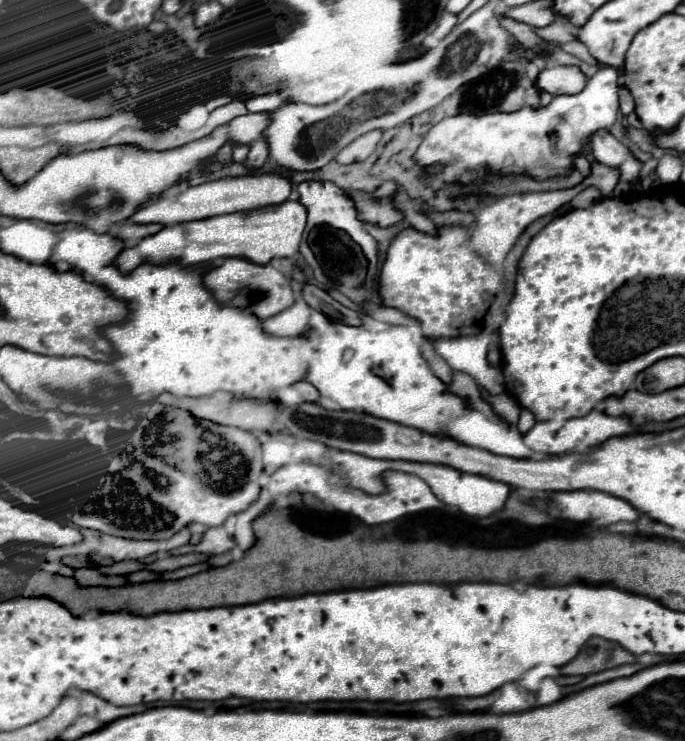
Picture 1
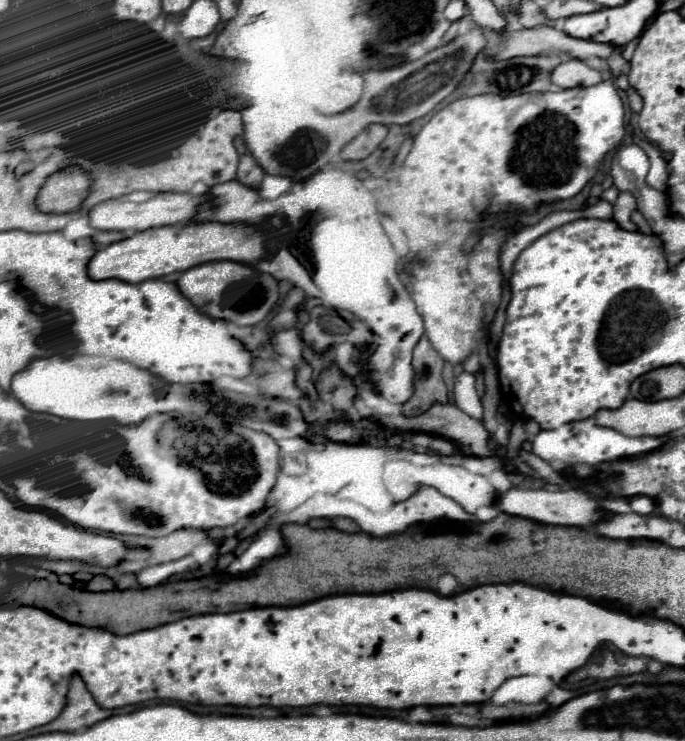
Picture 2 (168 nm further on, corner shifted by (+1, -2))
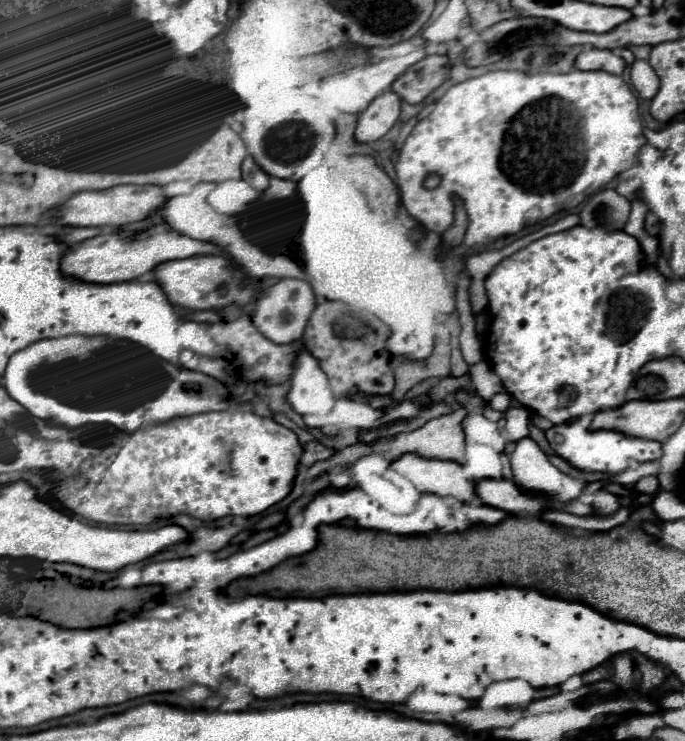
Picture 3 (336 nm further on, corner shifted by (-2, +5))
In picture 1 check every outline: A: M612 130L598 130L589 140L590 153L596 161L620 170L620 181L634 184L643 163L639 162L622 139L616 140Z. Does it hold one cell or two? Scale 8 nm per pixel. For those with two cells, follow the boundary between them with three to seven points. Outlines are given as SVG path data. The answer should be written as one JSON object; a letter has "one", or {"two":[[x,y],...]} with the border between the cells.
{"A":"one"}

